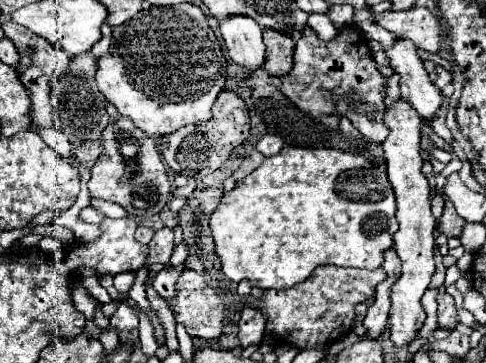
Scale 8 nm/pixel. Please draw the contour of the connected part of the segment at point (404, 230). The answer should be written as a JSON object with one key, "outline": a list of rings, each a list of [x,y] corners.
{"outline":[[[399,100],[385,112],[385,126],[389,128],[389,136],[383,142],[383,156],[387,162],[387,174],[389,182],[395,190],[397,196],[397,222],[399,230],[395,232],[395,252],[399,254],[403,262],[403,270],[399,280],[393,284],[391,290],[391,314],[389,314],[389,330],[391,330],[391,340],[397,346],[411,344],[417,330],[425,322],[425,310],[421,306],[421,296],[429,286],[429,280],[435,272],[435,260],[433,260],[433,228],[435,228],[435,218],[431,214],[431,200],[429,200],[429,182],[425,174],[421,172],[423,158],[419,154],[421,150],[421,116],[417,110],[413,110],[407,102]]]}

